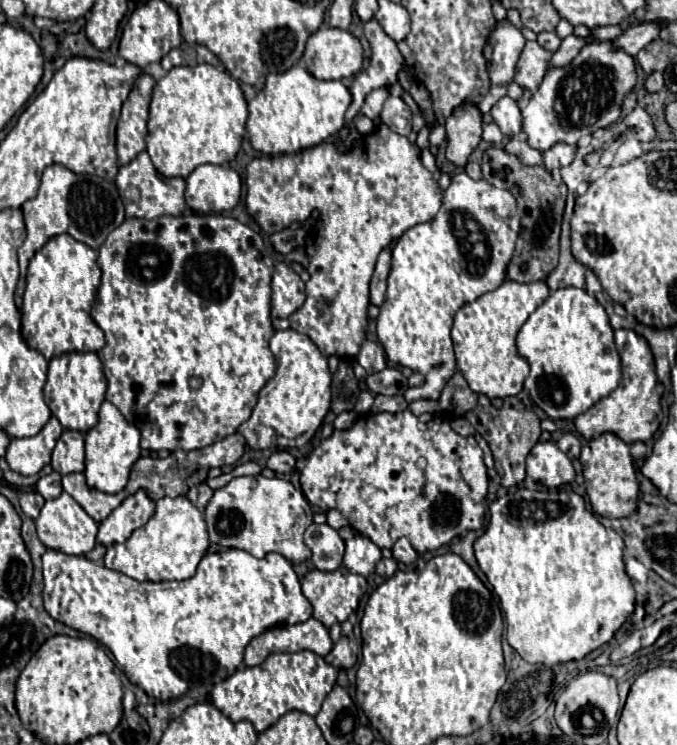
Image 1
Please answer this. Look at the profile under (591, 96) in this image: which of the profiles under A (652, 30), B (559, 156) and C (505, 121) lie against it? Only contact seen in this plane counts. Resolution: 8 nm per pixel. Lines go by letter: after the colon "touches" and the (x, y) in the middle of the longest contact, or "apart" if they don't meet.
A: touches (622, 49)
B: touches (559, 142)
C: touches (522, 119)

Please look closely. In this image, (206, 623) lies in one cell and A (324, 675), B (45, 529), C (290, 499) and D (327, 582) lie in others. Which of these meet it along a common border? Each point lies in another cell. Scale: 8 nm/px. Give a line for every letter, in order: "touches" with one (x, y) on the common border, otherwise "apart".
A: touches (226, 677)
B: touches (65, 552)
C: touches (257, 556)
D: touches (306, 598)

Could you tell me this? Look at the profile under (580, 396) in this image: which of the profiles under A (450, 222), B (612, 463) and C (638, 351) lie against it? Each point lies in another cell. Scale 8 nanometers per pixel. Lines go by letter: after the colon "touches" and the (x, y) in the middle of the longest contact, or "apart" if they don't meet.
A: apart
B: apart
C: touches (611, 390)

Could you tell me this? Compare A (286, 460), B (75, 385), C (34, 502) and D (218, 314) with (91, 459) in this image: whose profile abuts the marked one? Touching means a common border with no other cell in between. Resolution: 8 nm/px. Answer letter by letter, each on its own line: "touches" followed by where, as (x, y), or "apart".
A: apart
B: touches (97, 418)
C: apart
D: touches (127, 421)

